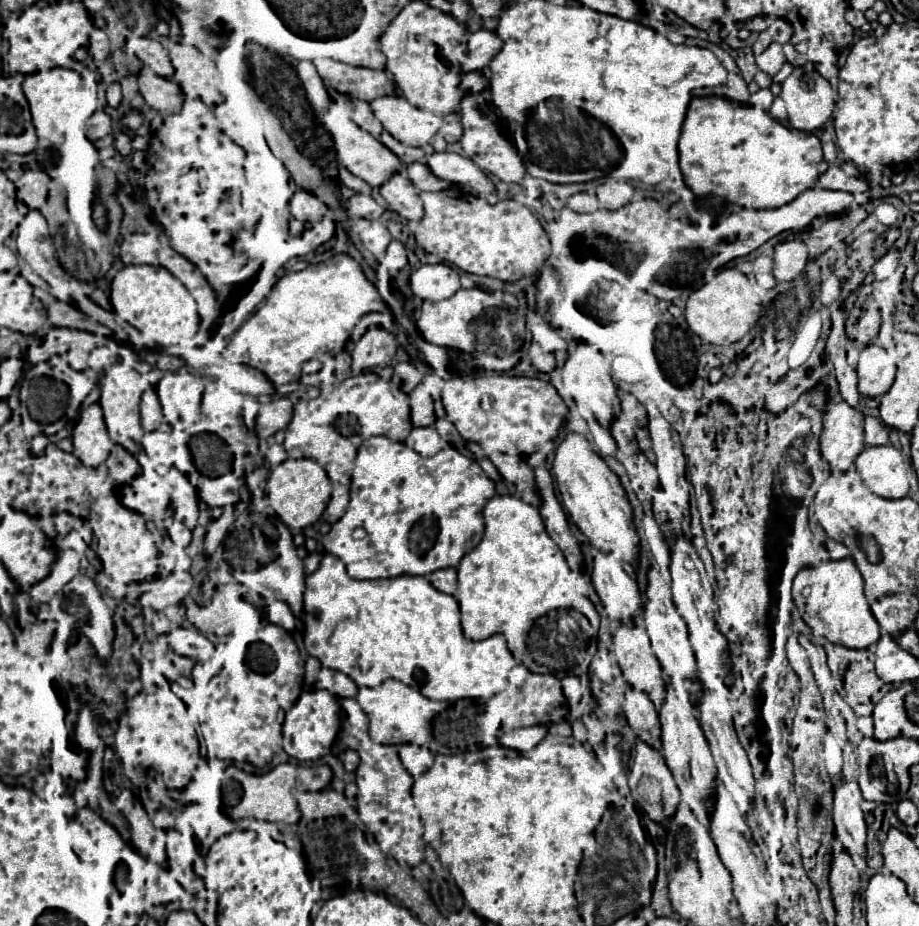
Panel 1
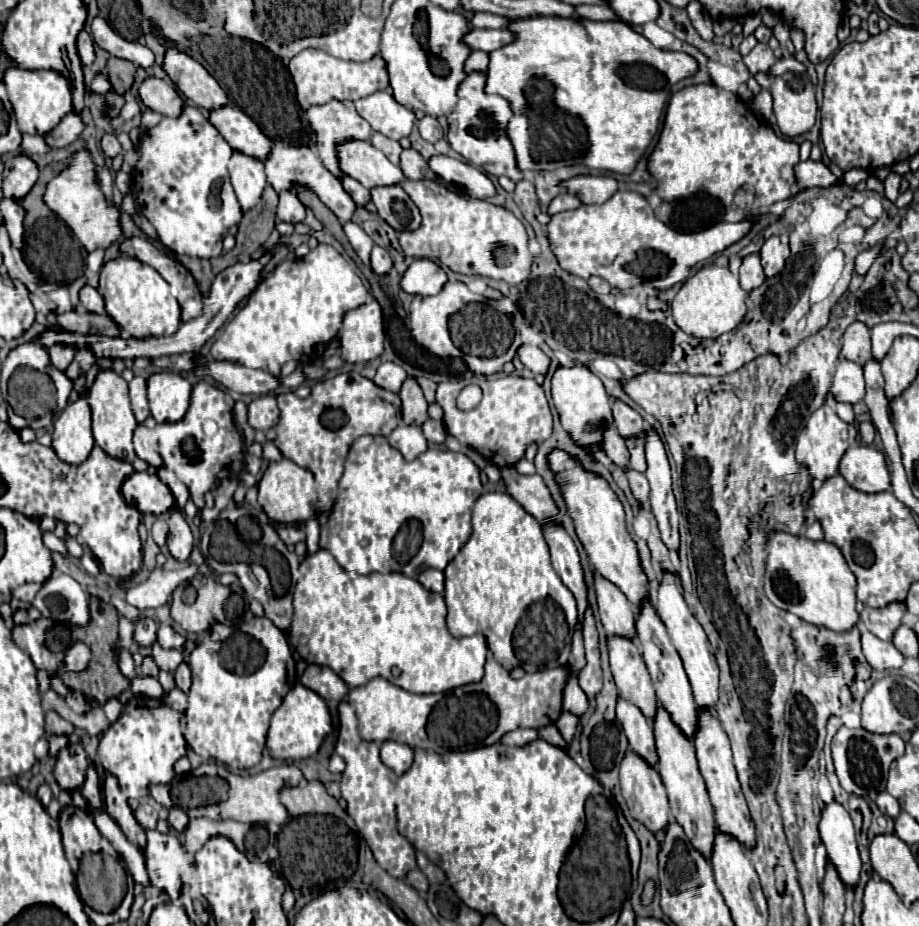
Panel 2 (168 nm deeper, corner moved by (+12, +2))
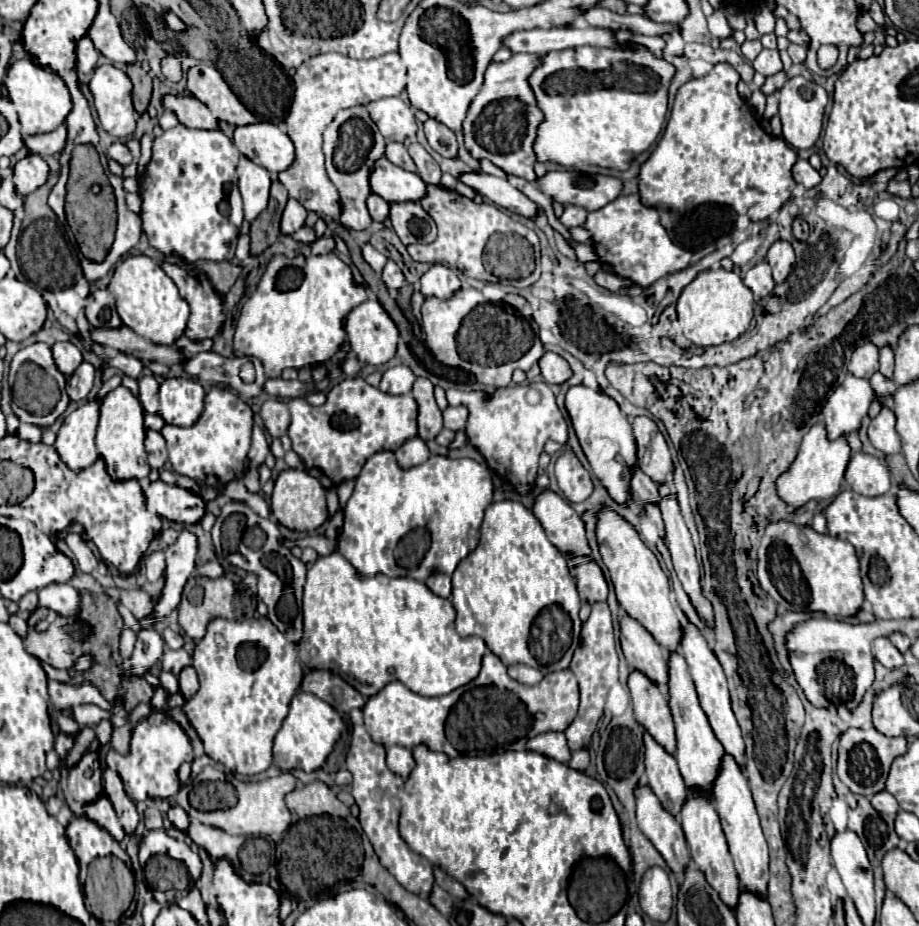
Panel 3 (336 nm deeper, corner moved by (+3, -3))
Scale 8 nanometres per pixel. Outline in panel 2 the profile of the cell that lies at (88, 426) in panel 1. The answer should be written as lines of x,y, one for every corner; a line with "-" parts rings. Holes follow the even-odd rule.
86,397
66,405
54,423
52,449
56,455
70,465
84,463
94,447
94,437
90,429
90,407

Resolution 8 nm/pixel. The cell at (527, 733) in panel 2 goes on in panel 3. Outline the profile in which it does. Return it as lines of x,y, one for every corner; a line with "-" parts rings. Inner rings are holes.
545,732
537,738
531,738
527,742
527,750
535,750
539,754
545,754
549,758
555,758
557,762
567,762
571,758
567,738
563,732

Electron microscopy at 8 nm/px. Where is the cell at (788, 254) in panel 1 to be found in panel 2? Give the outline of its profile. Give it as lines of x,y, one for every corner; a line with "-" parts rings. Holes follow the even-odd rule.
772,235
770,239
766,239
762,249
760,249
760,257
762,257
766,277
774,277
784,267
788,255
790,255
790,249
788,249
788,245
784,245
780,241
780,237

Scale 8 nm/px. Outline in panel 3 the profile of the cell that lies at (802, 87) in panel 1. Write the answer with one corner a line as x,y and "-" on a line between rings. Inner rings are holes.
803,76
789,78
787,84
779,90
779,118
783,124
783,140
801,150
801,148
811,148
823,128
823,112
827,106
827,92
815,84
813,80
807,80

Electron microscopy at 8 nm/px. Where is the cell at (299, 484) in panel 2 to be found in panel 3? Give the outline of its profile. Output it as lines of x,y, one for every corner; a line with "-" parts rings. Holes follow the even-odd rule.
287,468
277,476
275,488
270,497
270,512
275,522
283,524
289,530
299,530
299,532
315,530
325,520
329,520
327,504
325,504
325,490
321,482
317,482
317,478
313,478
305,470
295,470
295,468

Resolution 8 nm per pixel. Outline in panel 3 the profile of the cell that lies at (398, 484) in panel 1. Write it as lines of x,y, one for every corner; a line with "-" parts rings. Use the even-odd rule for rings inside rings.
381,450
377,454
373,454
361,474
357,476
355,480
355,490
345,506
345,524
343,524
343,530
341,530
341,538
339,538
339,544
337,544
337,552
341,556
345,556
351,566
363,574
363,576
375,576
375,574
385,574
385,576
409,576
409,578
415,578
419,582
423,582
425,578
429,578
429,574
435,574
435,572
443,572
443,574
453,574
453,570
457,568
457,564
469,554
475,550
477,542
479,542
479,528
481,528
481,520
483,520
483,512
485,508
489,506
493,501
493,482
491,477
491,470
486,463
479,464
471,458
459,458
459,460
453,460
449,456
431,456
425,464
419,464
419,466
413,466
413,468
401,468
395,454
391,450

